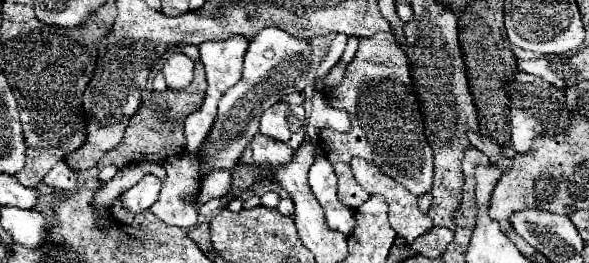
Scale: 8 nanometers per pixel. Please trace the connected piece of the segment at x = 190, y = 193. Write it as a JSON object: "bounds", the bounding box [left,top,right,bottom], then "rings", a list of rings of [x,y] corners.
{"bounds":[151,27,311,229],"rings":[[[277,27],[263,29],[247,47],[243,77],[237,85],[233,85],[221,99],[215,123],[201,145],[197,155],[177,155],[167,159],[163,167],[167,169],[167,179],[163,181],[159,199],[151,205],[151,211],[167,225],[177,225],[183,229],[191,229],[197,225],[197,195],[201,189],[201,181],[207,173],[215,169],[233,169],[239,161],[241,153],[249,145],[249,141],[259,133],[259,117],[265,109],[277,103],[283,95],[305,91],[305,81],[309,77],[311,63],[311,47],[307,41],[297,39]]]}

